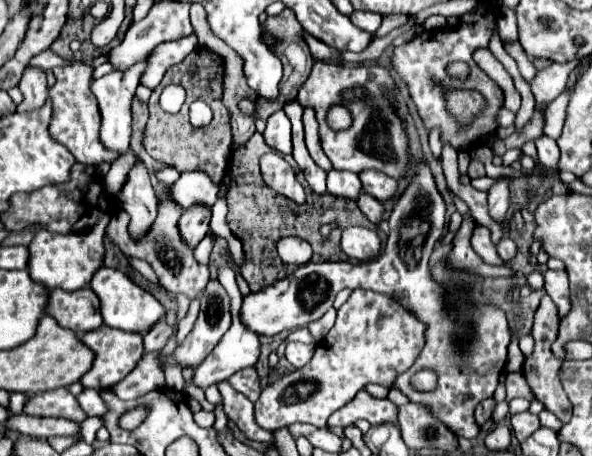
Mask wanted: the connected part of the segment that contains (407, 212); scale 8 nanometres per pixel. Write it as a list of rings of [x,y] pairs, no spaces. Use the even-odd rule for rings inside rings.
[[[423,163],[415,167],[411,187],[407,187],[407,191],[395,201],[393,213],[389,217],[391,233],[387,237],[385,249],[377,259],[363,263],[307,263],[303,267],[297,267],[289,277],[277,281],[277,285],[273,283],[257,293],[249,293],[247,297],[243,297],[243,305],[239,311],[241,323],[257,335],[275,335],[283,329],[295,329],[325,315],[325,311],[333,305],[335,295],[345,287],[387,293],[407,305],[427,325],[427,343],[423,347],[423,353],[413,363],[413,369],[401,373],[393,385],[399,387],[409,397],[409,401],[427,405],[433,415],[439,417],[457,437],[473,439],[481,431],[473,411],[483,399],[493,395],[499,383],[499,375],[505,369],[509,325],[501,307],[477,305],[471,301],[467,303],[467,289],[463,285],[457,285],[451,290],[445,283],[437,283],[431,279],[429,257],[435,249],[435,243],[443,235],[443,225],[445,203],[433,183],[429,167]],[[455,305],[473,305],[467,323],[471,329],[471,337],[465,343],[459,339],[459,329],[463,323],[449,311],[449,307]],[[421,369],[433,369],[433,373],[437,373],[437,389],[433,389],[433,393],[421,393],[413,389],[411,377]]]

